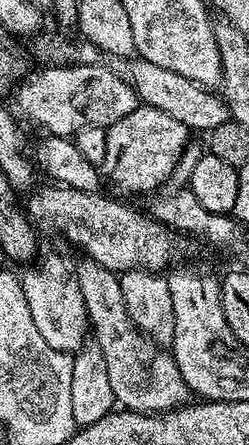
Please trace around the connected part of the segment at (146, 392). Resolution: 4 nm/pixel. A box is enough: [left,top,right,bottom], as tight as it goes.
[74,257,190,415]

